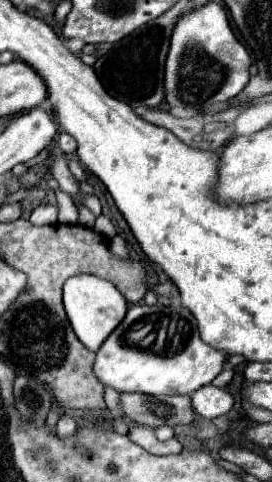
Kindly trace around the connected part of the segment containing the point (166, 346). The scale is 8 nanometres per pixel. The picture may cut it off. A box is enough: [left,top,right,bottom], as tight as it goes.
[94,304,226,396]

